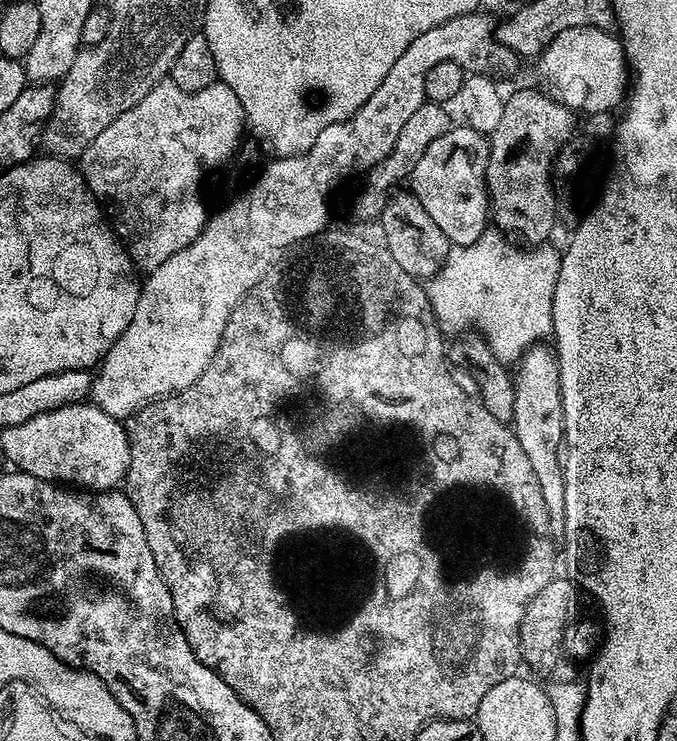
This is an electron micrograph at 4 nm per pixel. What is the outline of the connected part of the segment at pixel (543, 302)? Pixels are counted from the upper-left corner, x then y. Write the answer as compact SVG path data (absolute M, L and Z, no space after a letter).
M485 230L478 242L465 248L453 247L441 264L440 271L426 284L428 301L441 333L464 334L475 329L488 341L490 350L494 350L496 357L505 366L515 365L529 348L530 342L543 341L543 336L551 337L552 295L560 269L561 253L548 247L517 247L499 230Z

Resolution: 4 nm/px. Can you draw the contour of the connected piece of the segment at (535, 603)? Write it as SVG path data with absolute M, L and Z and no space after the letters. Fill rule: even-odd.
M555 576L534 596L522 614L520 627L520 655L525 665L529 664L540 676L545 676L552 684L576 680L577 665L569 659L563 648L564 631L570 625L568 611L576 604L579 594L577 585L571 577Z

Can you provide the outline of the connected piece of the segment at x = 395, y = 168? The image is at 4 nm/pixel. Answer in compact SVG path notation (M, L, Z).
M425 102L418 110L414 110L406 126L402 126L402 130L399 131L398 142L394 142L394 150L390 150L390 154L382 162L368 169L366 173L368 181L365 182L364 189L361 190L360 197L356 200L358 219L375 221L390 199L388 190L399 180L407 181L412 175L414 166L418 164L418 158L426 152L426 146L430 146L434 138L442 138L442 134L446 134L453 128L454 120L448 117L448 110L447 107L431 102Z

